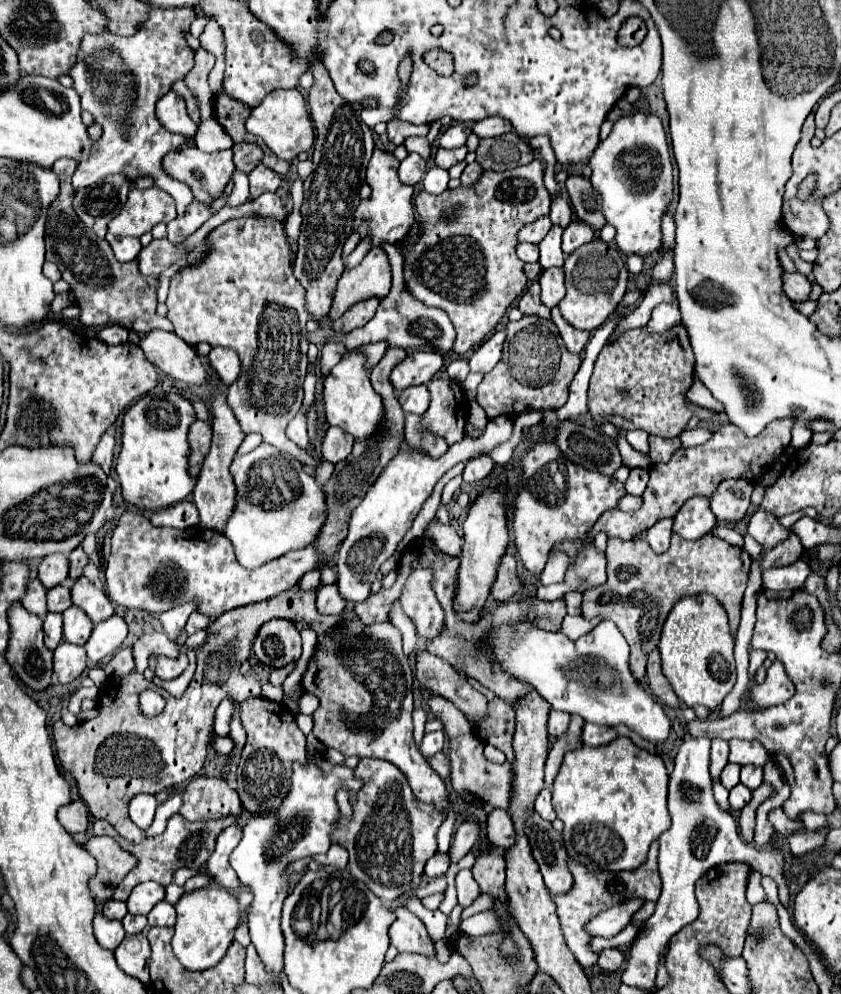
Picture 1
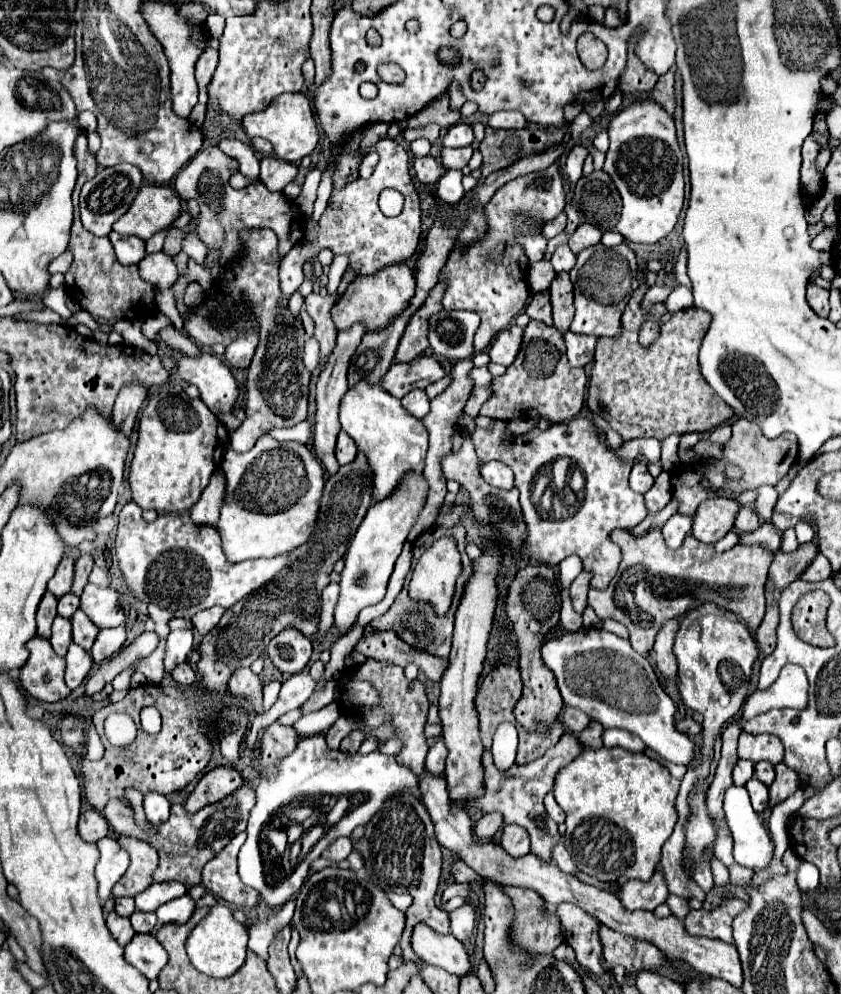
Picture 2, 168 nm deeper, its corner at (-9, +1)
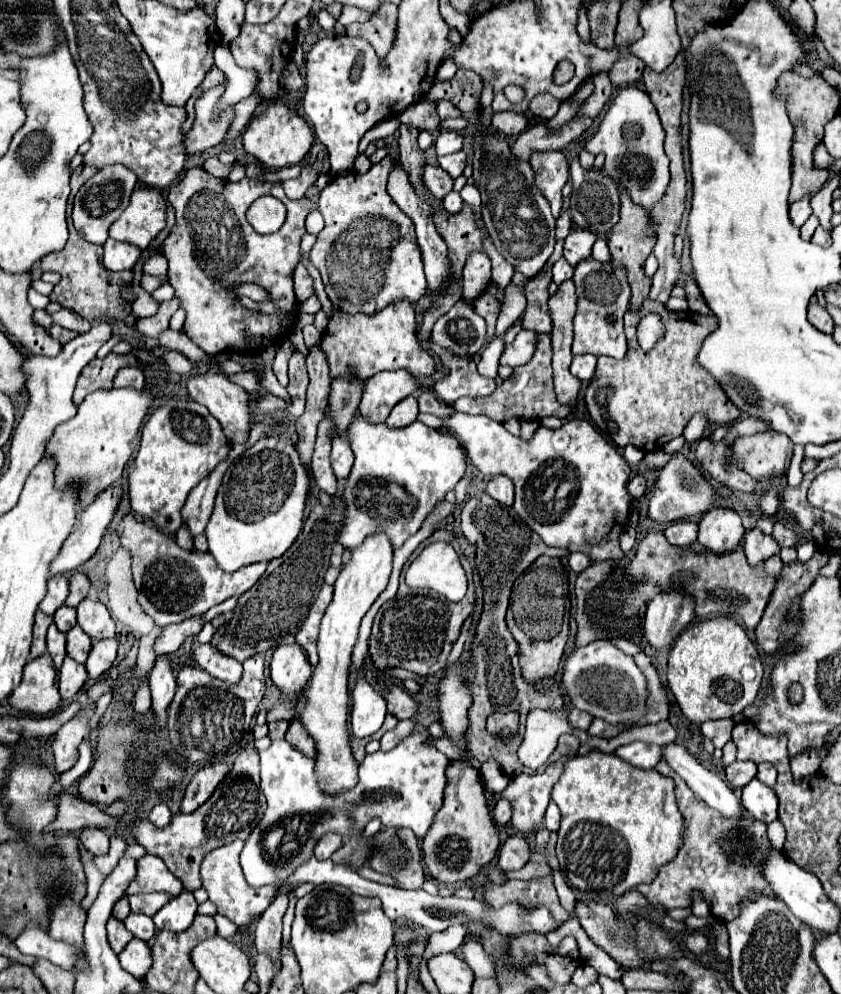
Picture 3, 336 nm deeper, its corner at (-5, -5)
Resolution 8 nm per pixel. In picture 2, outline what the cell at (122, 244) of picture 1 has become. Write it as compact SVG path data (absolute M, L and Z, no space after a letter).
M110 232L108 238L114 246L114 254L118 256L118 262L124 266L138 264L146 256L144 240L140 240L136 236L122 236L118 232Z

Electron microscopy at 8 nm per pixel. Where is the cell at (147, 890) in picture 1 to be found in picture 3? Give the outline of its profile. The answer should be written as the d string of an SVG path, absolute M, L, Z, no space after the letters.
M154 892L154 894L134 894L128 900L132 912L154 916L166 902L172 900L172 896L168 892Z

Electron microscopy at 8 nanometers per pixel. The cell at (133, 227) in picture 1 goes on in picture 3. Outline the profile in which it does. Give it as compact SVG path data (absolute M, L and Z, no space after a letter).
M136 188L128 208L110 226L110 238L144 250L166 226L166 200L156 188Z

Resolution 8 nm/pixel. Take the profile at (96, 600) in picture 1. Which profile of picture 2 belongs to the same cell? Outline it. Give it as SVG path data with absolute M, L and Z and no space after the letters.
M86 584L80 596L80 608L100 630L124 624L124 612L118 602L118 592L112 588Z

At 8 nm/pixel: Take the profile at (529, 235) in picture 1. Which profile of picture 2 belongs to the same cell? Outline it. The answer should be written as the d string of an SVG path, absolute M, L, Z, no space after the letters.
M562 212L562 214L558 214L554 220L550 220L546 226L544 226L544 238L554 238L556 234L560 234L562 230L564 230L564 226L566 226L566 214Z

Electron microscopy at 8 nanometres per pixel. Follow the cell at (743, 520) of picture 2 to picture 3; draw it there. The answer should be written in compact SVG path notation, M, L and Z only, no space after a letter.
M758 528L754 530L746 530L744 534L744 552L750 564L760 564L766 558L770 558L772 554L776 554L780 550L778 542L772 536L762 534Z

